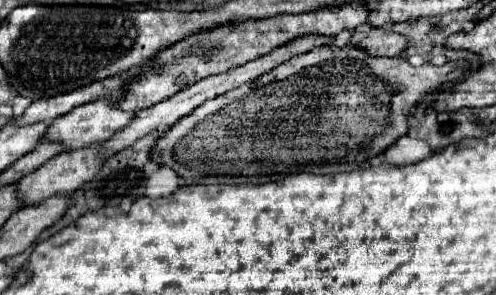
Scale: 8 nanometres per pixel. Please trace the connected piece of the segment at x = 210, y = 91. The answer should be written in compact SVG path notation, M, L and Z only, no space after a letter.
M307 34L307 36L303 36L303 38L291 40L291 42L283 44L283 46L279 46L279 48L275 48L271 54L259 56L259 58L255 58L255 60L251 60L251 62L239 66L239 68L231 68L231 70L225 72L225 74L209 76L209 78L205 78L205 80L201 80L201 82L195 82L195 84L191 84L187 90L175 94L173 98L167 98L167 100L163 100L163 102L159 102L159 104L155 104L155 106L151 106L151 108L145 108L145 110L137 112L135 122L129 122L127 126L123 126L123 130L119 130L119 134L113 134L107 142L101 144L101 146L103 146L103 154L113 156L113 154L117 154L117 152L121 152L121 150L133 146L139 138L143 138L143 136L147 136L147 134L153 134L153 132L163 134L163 132L167 132L179 118L191 114L191 110L195 110L197 106L201 106L205 100L211 100L211 98L215 98L215 96L225 94L227 90L233 90L233 88L237 88L237 86L241 86L241 84L247 84L247 82L251 82L253 78L259 78L261 74L273 70L273 68L279 66L281 62L285 62L285 60L289 60L289 58L293 58L293 56L299 56L299 54L303 54L303 52L309 52L309 50L313 50L315 46L329 46L329 44L335 44L335 38Z

